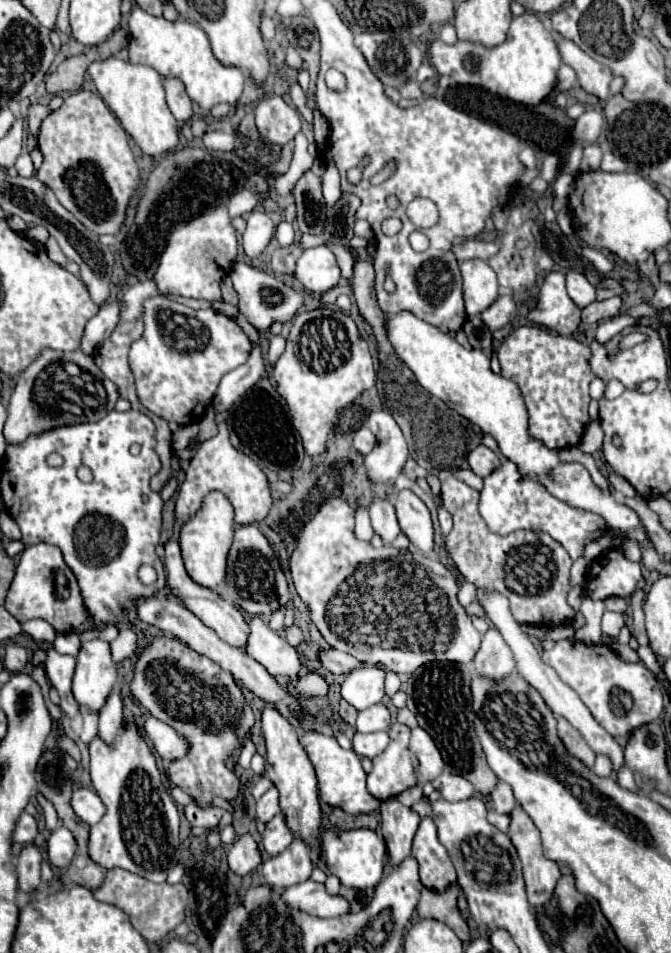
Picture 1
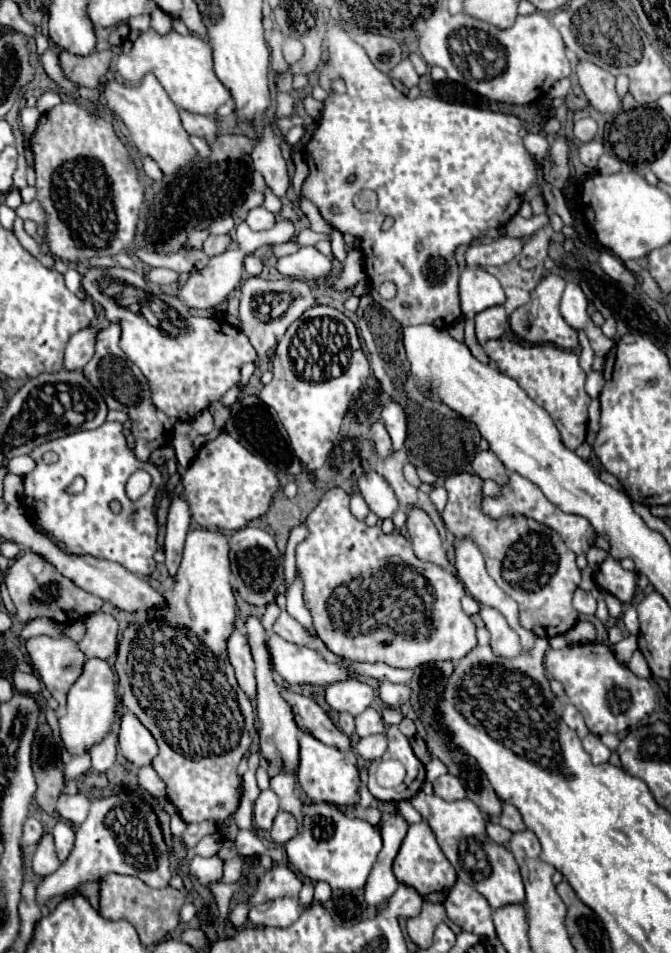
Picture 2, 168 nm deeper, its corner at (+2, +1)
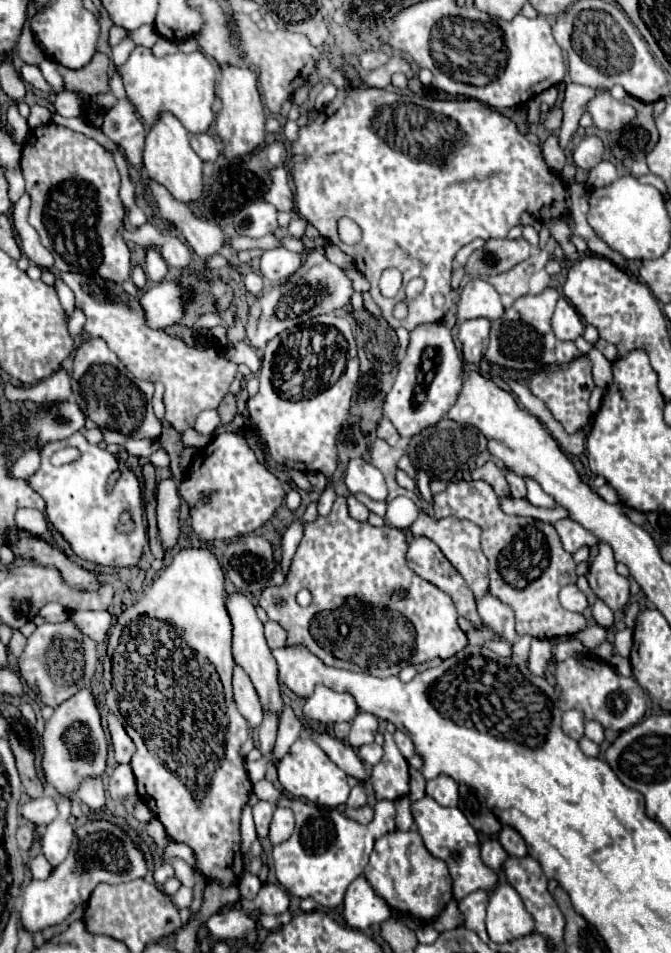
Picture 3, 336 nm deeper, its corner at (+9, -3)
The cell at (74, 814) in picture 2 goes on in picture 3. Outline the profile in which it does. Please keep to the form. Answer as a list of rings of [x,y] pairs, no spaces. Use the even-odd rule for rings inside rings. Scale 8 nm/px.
[[[49,796],[33,798],[19,804],[19,814],[35,826],[47,826],[51,820],[57,818],[57,804]]]

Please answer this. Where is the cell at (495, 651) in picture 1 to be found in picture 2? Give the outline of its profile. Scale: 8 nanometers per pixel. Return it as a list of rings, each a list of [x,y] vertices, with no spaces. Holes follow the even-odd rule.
[[[482,608],[480,616],[490,632],[490,646],[496,656],[516,658],[520,654],[520,642],[516,632],[506,624],[506,618],[494,608]]]

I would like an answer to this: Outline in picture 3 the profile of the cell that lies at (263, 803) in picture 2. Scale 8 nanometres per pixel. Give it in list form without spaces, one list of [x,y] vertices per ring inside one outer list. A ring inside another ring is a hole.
[[[259,800],[259,802],[253,806],[253,818],[255,818],[255,826],[257,826],[257,836],[259,836],[259,838],[267,838],[273,812],[275,812],[275,806],[269,804],[269,802],[261,802],[261,800]]]

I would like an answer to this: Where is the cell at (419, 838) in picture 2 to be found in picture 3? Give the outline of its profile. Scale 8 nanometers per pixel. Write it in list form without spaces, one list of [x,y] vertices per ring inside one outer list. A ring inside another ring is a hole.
[[[395,830],[379,838],[363,876],[373,886],[375,894],[381,896],[389,908],[393,908],[393,912],[417,918],[421,924],[429,924],[433,918],[437,918],[437,914],[441,914],[441,910],[453,898],[451,876],[445,862],[425,850],[417,830]]]

